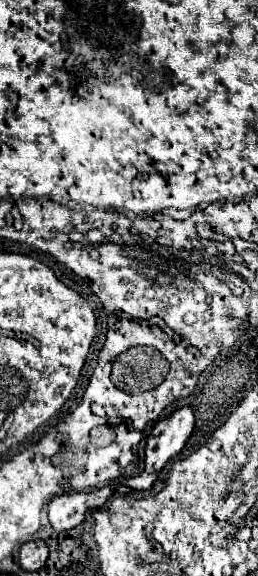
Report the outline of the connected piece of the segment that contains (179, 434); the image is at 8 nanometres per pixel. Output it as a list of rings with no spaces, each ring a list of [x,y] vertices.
[[[183,405],[165,419],[153,423],[153,429],[145,445],[145,469],[137,477],[129,479],[129,487],[141,491],[151,489],[165,463],[185,447],[191,431],[193,431],[193,411],[189,405]]]

